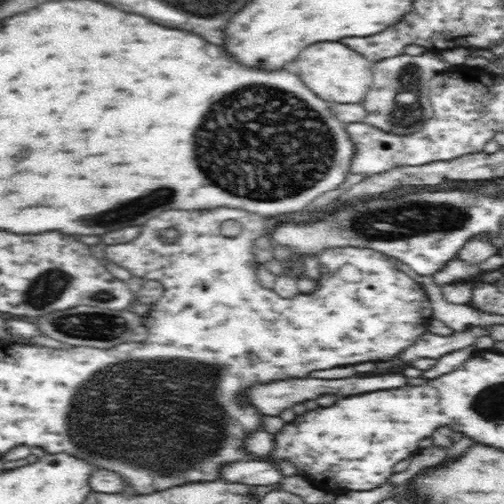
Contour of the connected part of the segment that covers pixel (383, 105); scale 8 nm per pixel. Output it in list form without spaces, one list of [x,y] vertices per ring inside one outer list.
[[[430,50],[418,56],[410,54],[392,56],[374,63],[373,66],[373,83],[360,103],[366,111],[361,121],[364,124],[374,125],[384,132],[396,132],[396,136],[418,132],[433,115],[432,104],[428,99],[429,83],[439,72],[448,71],[452,66],[440,60],[437,54]]]

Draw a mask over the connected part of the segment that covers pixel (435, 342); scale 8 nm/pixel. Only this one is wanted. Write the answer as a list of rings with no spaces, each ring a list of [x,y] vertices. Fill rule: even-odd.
[[[480,326],[480,328],[466,330],[466,332],[454,332],[452,336],[440,336],[428,330],[414,344],[395,354],[394,358],[374,362],[376,372],[372,372],[372,374],[384,374],[388,368],[394,368],[394,366],[400,366],[400,364],[409,364],[418,360],[418,358],[440,358],[447,352],[472,345],[474,337],[487,335],[488,329],[489,326]]]

